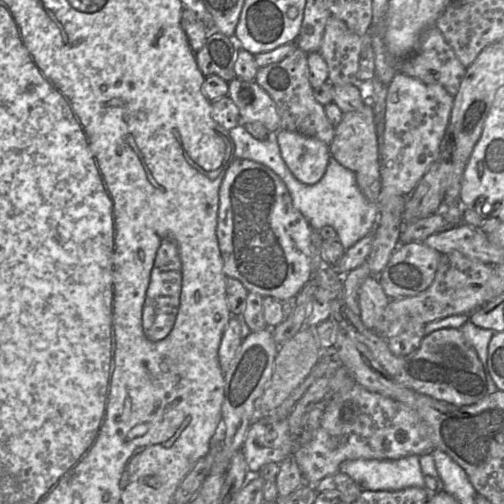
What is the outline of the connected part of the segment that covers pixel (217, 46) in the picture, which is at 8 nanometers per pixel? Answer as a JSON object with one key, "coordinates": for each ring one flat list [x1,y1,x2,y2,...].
{"coordinates":[[210,30,203,47,195,53,195,60,205,77,216,75,230,82,235,78,234,64,238,50,229,37]]}

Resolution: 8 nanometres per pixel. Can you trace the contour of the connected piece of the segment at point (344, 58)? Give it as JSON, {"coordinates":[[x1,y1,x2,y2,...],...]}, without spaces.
{"coordinates":[[330,15,319,52,325,60,333,85,357,85,357,72,364,36,351,31,340,19]]}

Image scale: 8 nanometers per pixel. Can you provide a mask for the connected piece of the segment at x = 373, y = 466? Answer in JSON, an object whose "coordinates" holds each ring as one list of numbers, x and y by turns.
{"coordinates":[[417,455,396,460,348,459,340,464,339,471,350,476,365,490,398,491,408,487,425,488]]}

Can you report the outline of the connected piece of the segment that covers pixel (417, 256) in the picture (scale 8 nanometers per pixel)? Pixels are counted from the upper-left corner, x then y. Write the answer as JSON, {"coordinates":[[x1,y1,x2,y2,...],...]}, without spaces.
{"coordinates":[[423,242,400,244,379,275,379,282,390,299,414,296,434,281,440,255]]}

